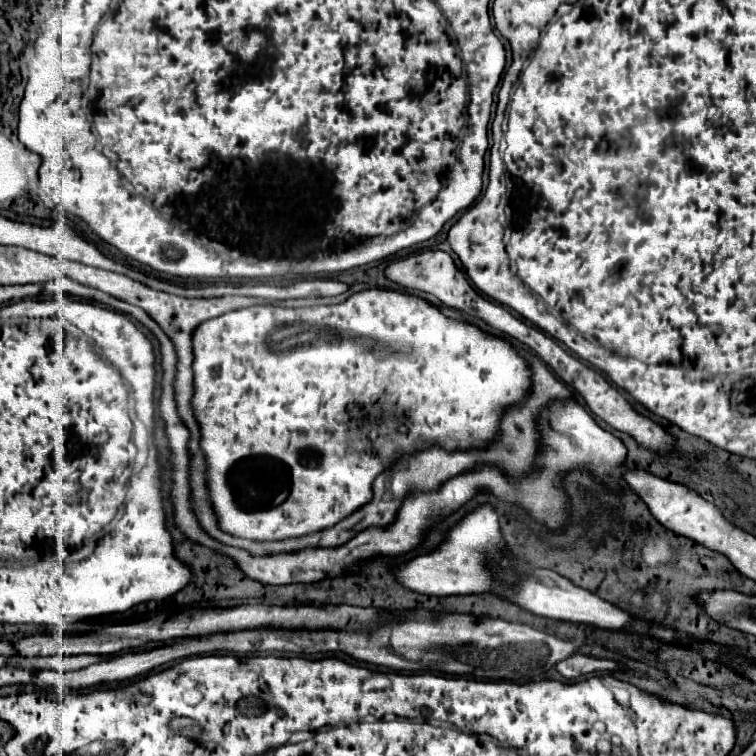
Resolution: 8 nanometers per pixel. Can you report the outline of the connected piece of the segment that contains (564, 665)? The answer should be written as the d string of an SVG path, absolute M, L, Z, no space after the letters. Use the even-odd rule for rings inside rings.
M574 654L574 656L568 656L564 660L560 660L556 664L556 670L564 676L564 678L576 678L576 676L582 676L582 674L590 674L594 670L616 670L618 664L614 660L600 660L600 658L594 658L594 656L584 656L584 654Z

